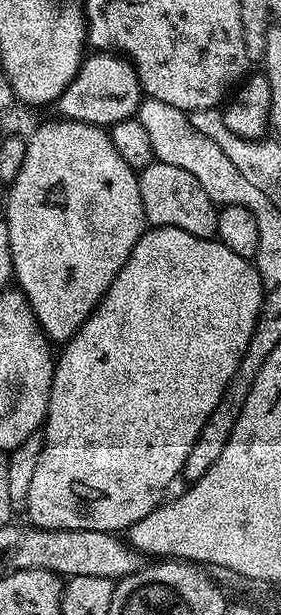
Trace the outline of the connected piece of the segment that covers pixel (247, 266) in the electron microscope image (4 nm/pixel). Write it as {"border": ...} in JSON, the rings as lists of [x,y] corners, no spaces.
{"border":[[[151,227],[143,232],[132,254],[128,254],[128,262],[124,262],[120,274],[116,274],[112,286],[108,286],[93,314],[82,323],[80,330],[76,330],[70,340],[61,345],[62,353],[57,353],[46,411],[43,446],[39,461],[36,462],[32,484],[28,488],[25,515],[30,516],[29,523],[33,527],[48,530],[100,530],[118,534],[140,522],[140,518],[152,514],[152,510],[163,503],[162,495],[169,490],[170,483],[181,477],[188,450],[192,450],[196,438],[200,438],[204,422],[208,422],[212,410],[216,410],[216,402],[220,402],[224,390],[230,385],[230,379],[236,374],[244,350],[248,350],[248,342],[258,321],[263,299],[264,285],[258,269],[247,257],[232,254],[232,250],[228,250],[228,246],[216,238],[196,238],[179,228]]]}

